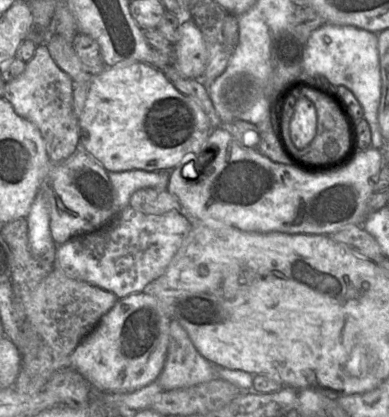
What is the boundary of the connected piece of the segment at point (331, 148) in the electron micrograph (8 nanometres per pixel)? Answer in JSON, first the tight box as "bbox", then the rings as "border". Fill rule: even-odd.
{"bbox":[290,86,348,161],"border":[[[304,86],[295,88],[295,98],[306,96],[316,107],[317,126],[313,140],[305,148],[291,145],[290,150],[307,161],[325,161],[340,156],[348,146],[348,129],[334,99],[328,99]]]}

